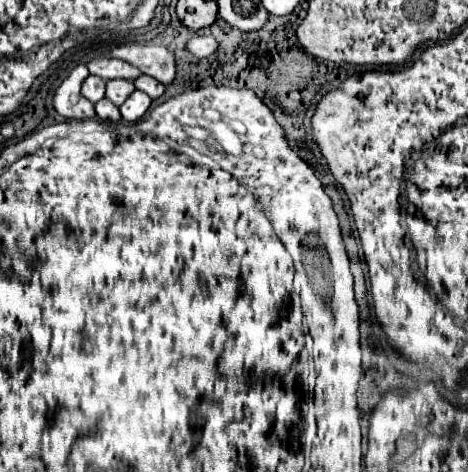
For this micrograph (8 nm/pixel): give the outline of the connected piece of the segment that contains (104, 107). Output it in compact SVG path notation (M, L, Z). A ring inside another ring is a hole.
M103 98L103 100L99 100L99 102L95 104L95 112L97 112L97 118L107 120L107 122L119 122L119 120L121 120L119 108L113 106L113 102L109 102L107 98Z

